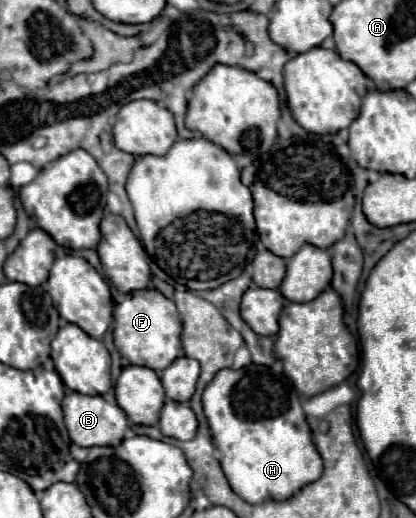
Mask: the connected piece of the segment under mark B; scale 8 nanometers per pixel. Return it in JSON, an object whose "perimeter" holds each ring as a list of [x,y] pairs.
{"perimeter":[[[112,387],[104,395],[82,395],[78,391],[68,393],[62,401],[62,411],[64,411],[64,423],[68,429],[71,442],[80,447],[96,447],[96,445],[108,445],[116,447],[124,439],[124,431],[128,427],[126,413],[118,407],[114,389]]]}

